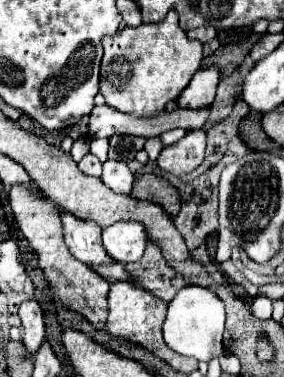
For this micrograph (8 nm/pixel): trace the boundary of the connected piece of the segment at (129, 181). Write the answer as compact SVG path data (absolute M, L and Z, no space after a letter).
M107 160L107 162L103 164L101 180L103 180L113 192L119 192L119 194L131 194L135 176L133 176L133 172L129 170L129 166L127 166L125 162L119 162L119 160Z

